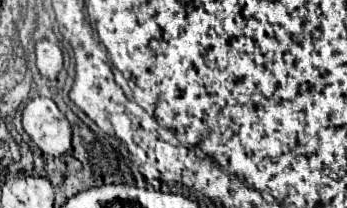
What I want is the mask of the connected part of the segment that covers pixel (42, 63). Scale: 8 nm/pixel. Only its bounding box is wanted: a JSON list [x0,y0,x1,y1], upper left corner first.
[35,40,63,78]

